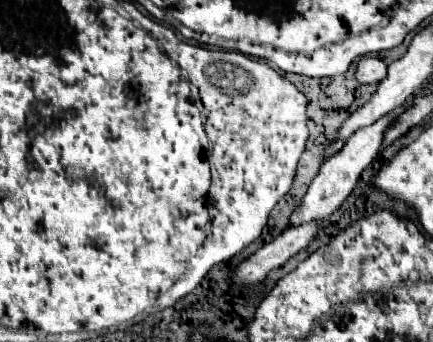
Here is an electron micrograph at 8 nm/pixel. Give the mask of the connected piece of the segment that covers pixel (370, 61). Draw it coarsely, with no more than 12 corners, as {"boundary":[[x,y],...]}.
{"boundary":[[362,58],[358,84],[380,82],[388,66],[380,58]]}

